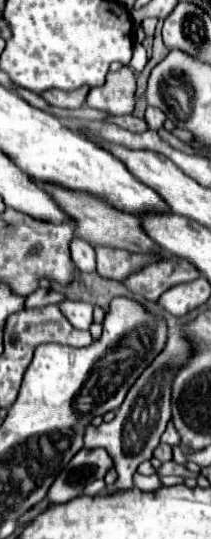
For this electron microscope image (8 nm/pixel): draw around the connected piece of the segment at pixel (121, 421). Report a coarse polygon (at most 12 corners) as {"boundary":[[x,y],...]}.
{"boundary":[[180,329],[130,387],[110,423],[86,427],[118,481],[134,487],[170,421],[176,367],[192,345]]}

